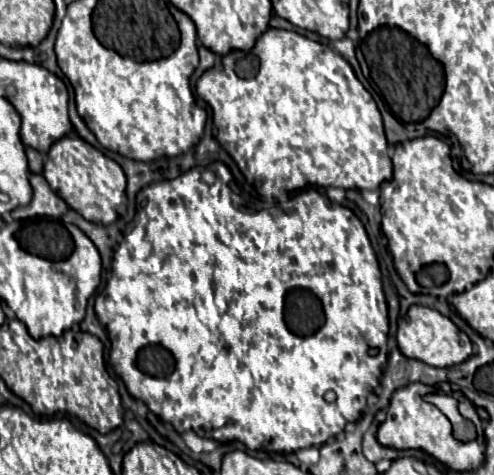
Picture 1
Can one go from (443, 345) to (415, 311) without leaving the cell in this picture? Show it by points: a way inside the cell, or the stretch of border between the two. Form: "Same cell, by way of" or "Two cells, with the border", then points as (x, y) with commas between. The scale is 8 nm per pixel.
Same cell, by way of (436, 326)

